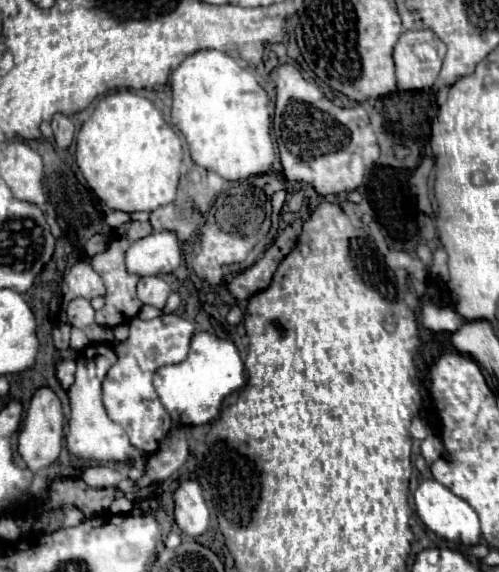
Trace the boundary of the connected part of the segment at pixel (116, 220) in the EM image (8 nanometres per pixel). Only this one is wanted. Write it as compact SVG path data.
M112 211L112 213L106 215L106 223L108 223L110 227L120 227L120 225L124 225L126 221L130 221L130 215L124 213L124 211Z

